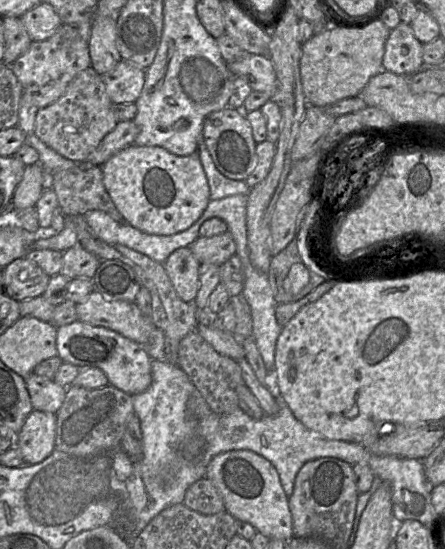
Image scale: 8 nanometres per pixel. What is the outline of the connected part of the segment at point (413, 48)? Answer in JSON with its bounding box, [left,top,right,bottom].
[382,21,423,76]

